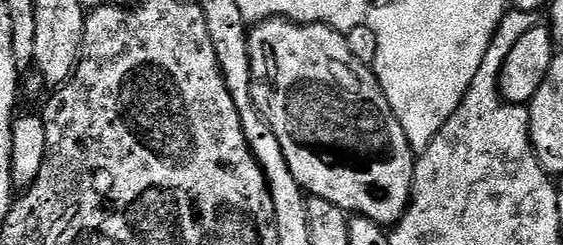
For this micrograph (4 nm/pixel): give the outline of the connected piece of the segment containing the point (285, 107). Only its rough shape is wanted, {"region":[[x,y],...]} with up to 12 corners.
{"region":[[328,25],[249,30],[252,97],[310,197],[393,227],[416,154]]}

